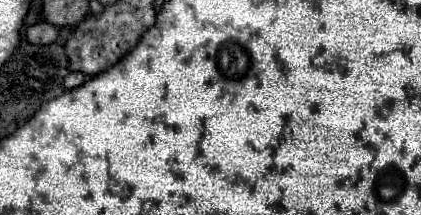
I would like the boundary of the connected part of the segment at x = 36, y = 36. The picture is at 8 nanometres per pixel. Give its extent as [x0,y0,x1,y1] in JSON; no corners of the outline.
[27,23,59,45]

